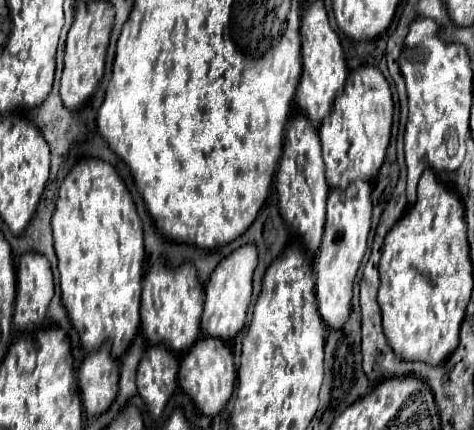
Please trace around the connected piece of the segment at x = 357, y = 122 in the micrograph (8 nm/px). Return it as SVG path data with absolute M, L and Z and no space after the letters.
M362 65L346 77L344 91L336 95L328 117L320 125L326 179L332 187L346 187L354 179L374 181L382 167L392 127L392 93L384 75L374 65Z

